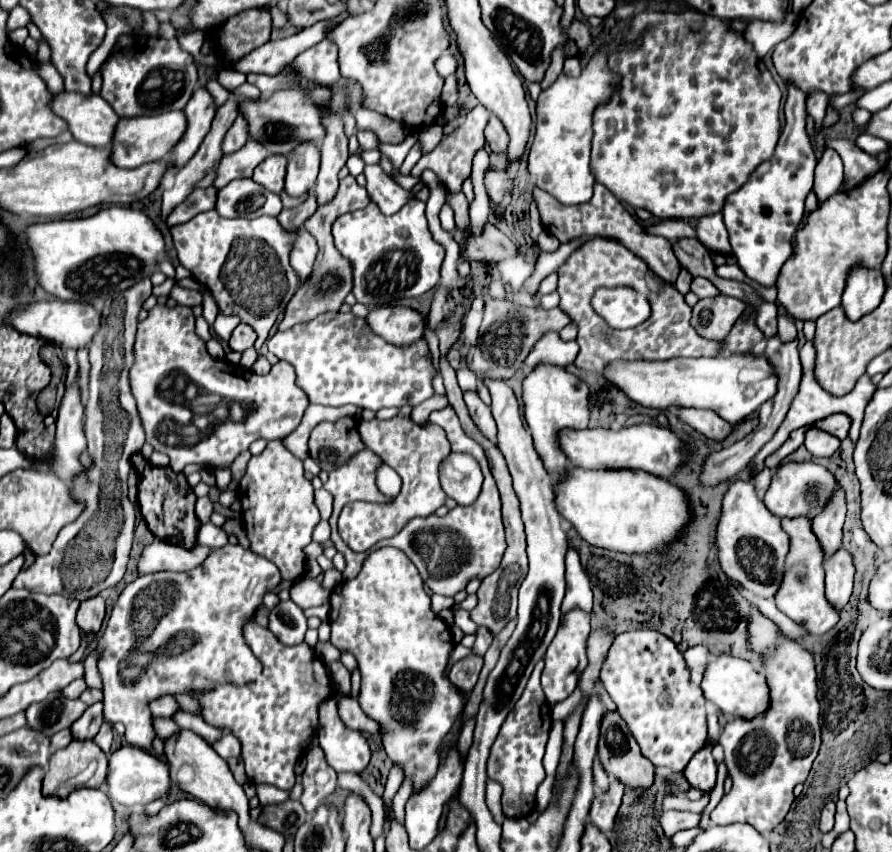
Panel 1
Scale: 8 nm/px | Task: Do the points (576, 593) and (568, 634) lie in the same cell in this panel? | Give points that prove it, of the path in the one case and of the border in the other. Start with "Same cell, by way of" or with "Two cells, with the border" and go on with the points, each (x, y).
Two cells, with the border (562, 617), (565, 617), (566, 613), (572, 612), (574, 609), (581, 609), (583, 612), (590, 613)

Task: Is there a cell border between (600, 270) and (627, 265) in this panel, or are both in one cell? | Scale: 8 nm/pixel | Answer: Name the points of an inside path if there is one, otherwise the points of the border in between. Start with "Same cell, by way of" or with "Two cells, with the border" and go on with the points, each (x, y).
Same cell, by way of (609, 265), (618, 268)

